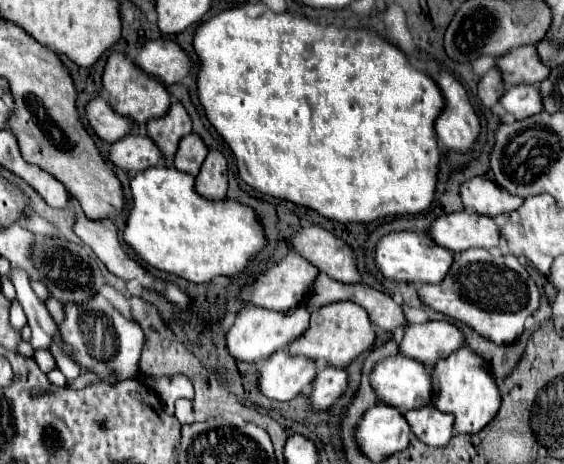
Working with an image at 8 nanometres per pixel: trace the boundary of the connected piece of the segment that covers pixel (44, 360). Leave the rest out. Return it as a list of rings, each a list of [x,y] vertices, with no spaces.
[[[37,349],[34,353],[34,360],[42,372],[48,373],[56,367],[56,362],[47,349]]]

